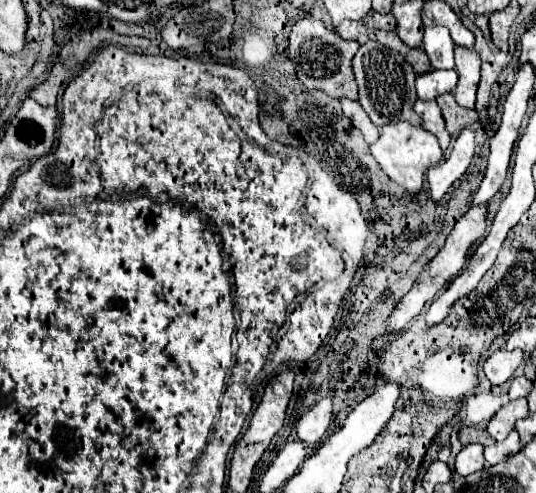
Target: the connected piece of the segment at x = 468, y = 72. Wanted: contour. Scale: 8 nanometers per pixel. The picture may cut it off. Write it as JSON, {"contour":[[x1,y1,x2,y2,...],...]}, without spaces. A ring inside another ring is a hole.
{"contour":[[455,48,455,70,459,74,459,82,455,88,457,104,465,108,475,108,475,94,479,86,479,70,481,56,473,48]]}

